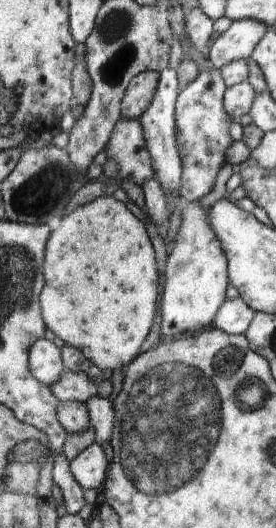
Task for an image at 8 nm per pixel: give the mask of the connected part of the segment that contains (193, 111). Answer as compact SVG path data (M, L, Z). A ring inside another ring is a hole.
M219 70L199 72L198 76L180 89L176 99L174 114L176 125L176 148L182 161L180 194L184 202L205 201L205 193L213 187L213 179L219 163L223 161L223 151L229 143L229 121L233 118L225 113L224 93L228 85Z

